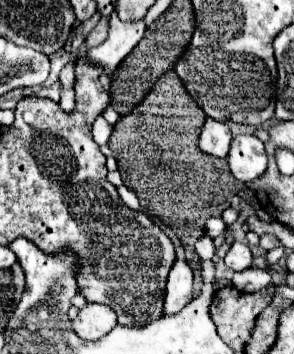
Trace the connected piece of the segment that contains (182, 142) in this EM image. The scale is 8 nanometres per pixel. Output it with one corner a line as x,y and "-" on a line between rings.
170,68
160,80
156,80
142,104
114,124
108,142
122,180
136,192
140,206
172,228
184,248
190,246
190,250
194,250
194,242
204,236
206,220
220,216
230,206
234,194
244,194
244,200
250,198
250,204
256,210
260,208
254,194
246,192
248,188
230,174
226,158
212,158
200,152
198,136
204,122
204,110
192,100
192,96
188,96
182,80

